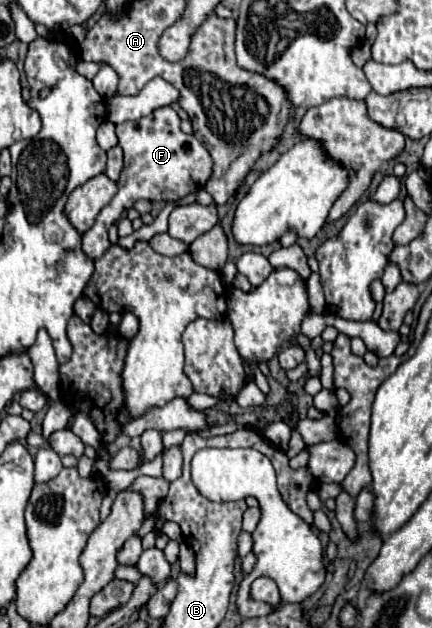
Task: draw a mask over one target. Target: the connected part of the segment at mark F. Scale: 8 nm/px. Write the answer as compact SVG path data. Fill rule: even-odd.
M160 107L154 113L136 119L136 121L126 121L116 125L116 135L118 135L118 145L124 149L124 169L120 173L118 179L118 193L114 195L114 199L100 211L94 227L90 227L90 231L86 231L82 235L82 249L90 259L100 259L108 249L110 249L110 241L108 241L108 227L112 223L118 221L120 213L124 209L128 209L130 205L134 205L138 199L150 199L150 201L180 201L190 193L198 193L200 189L204 189L204 185L210 179L210 171L212 171L212 159L210 153L206 151L206 145L200 143L194 135L186 135L180 129L180 117L172 107Z

